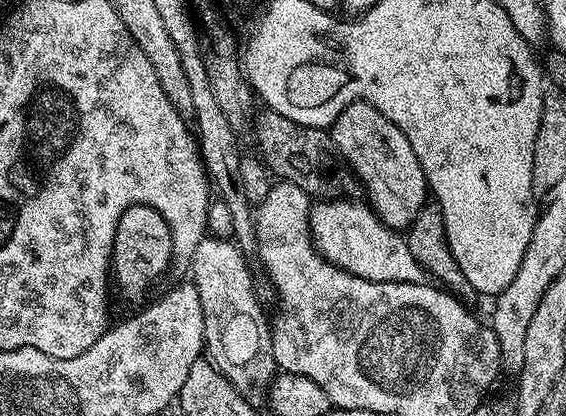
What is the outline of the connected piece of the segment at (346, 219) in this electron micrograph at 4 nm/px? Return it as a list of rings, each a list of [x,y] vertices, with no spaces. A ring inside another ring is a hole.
[[[349,198],[327,199],[318,201],[310,209],[310,237],[322,258],[329,263],[343,268],[346,272],[360,277],[362,280],[377,283],[422,284],[427,282],[426,270],[412,256],[405,236],[395,228],[386,227],[365,202],[349,203]]]

